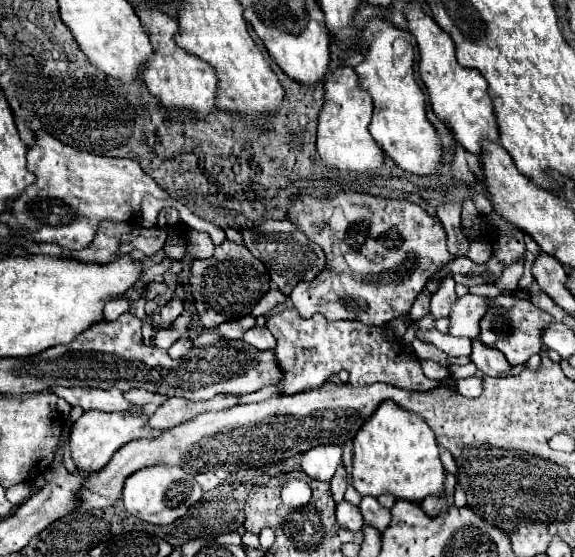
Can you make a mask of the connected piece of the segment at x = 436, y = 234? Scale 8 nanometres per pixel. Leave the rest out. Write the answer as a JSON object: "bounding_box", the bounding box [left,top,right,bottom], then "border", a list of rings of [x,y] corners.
{"bounding_box":[288,192,454,326],"border":[[[340,192],[326,200],[312,196],[298,196],[290,202],[288,218],[306,232],[306,236],[322,246],[326,254],[326,268],[312,282],[298,282],[290,294],[294,308],[300,316],[322,314],[328,320],[360,320],[368,326],[380,326],[400,314],[408,314],[416,296],[424,290],[426,280],[438,272],[454,256],[446,250],[444,226],[434,220],[420,206],[398,200],[382,200],[374,196],[362,196],[356,192]]]}

